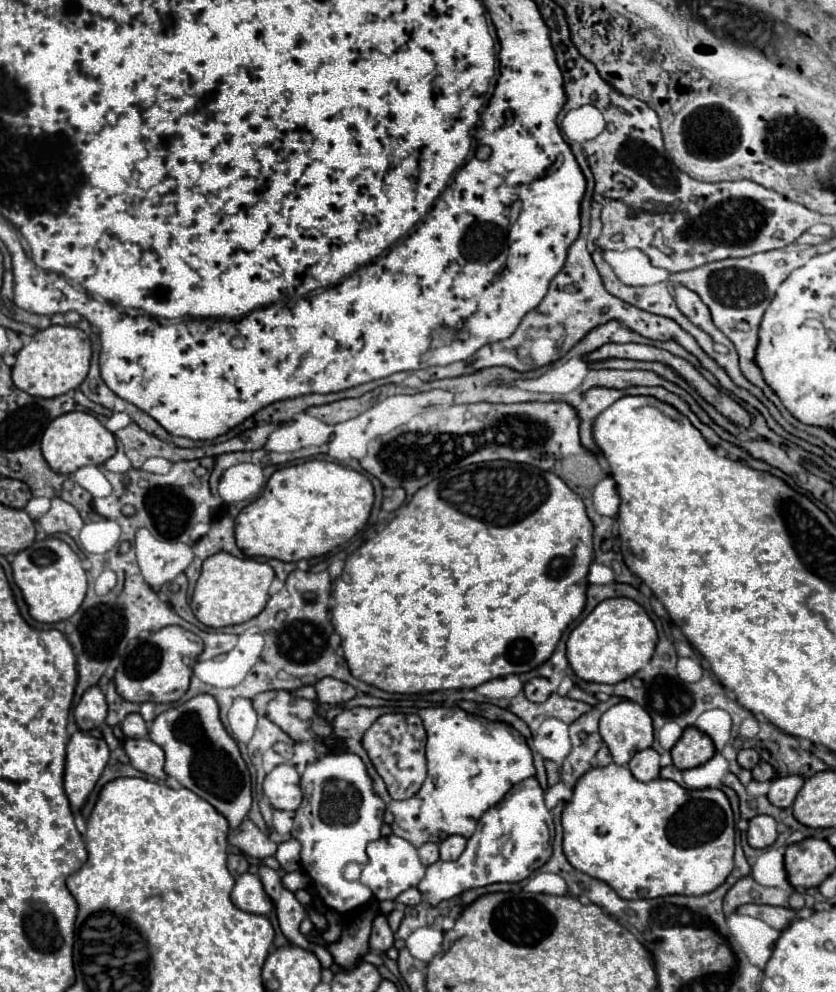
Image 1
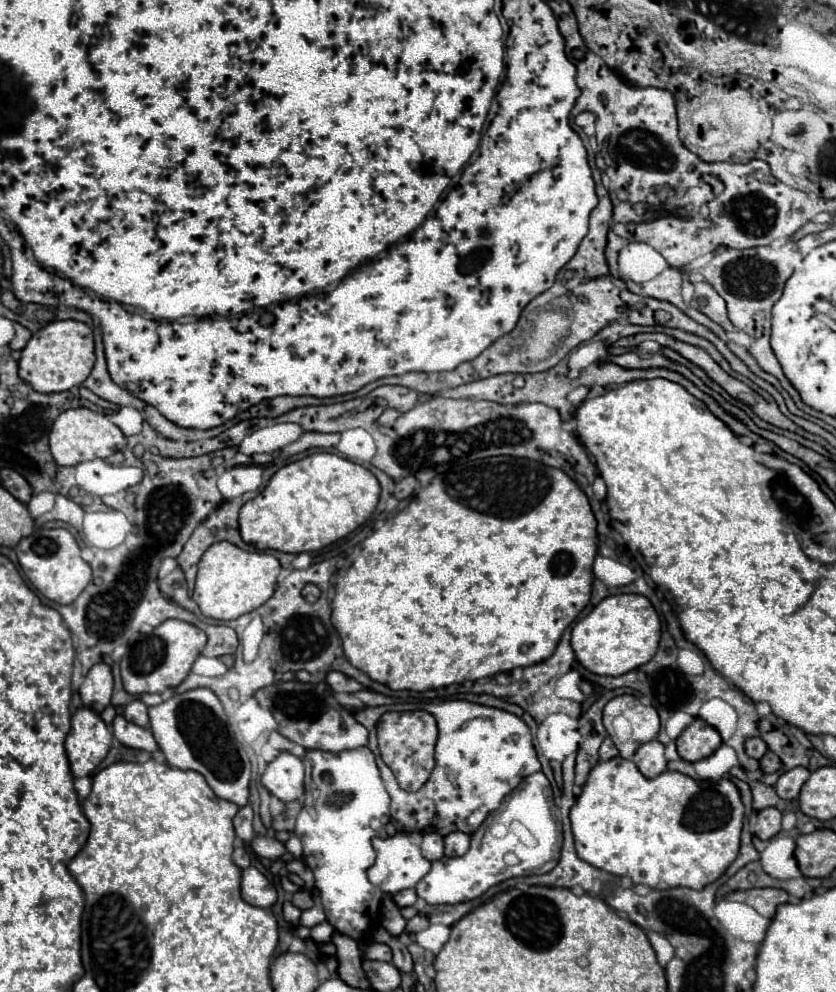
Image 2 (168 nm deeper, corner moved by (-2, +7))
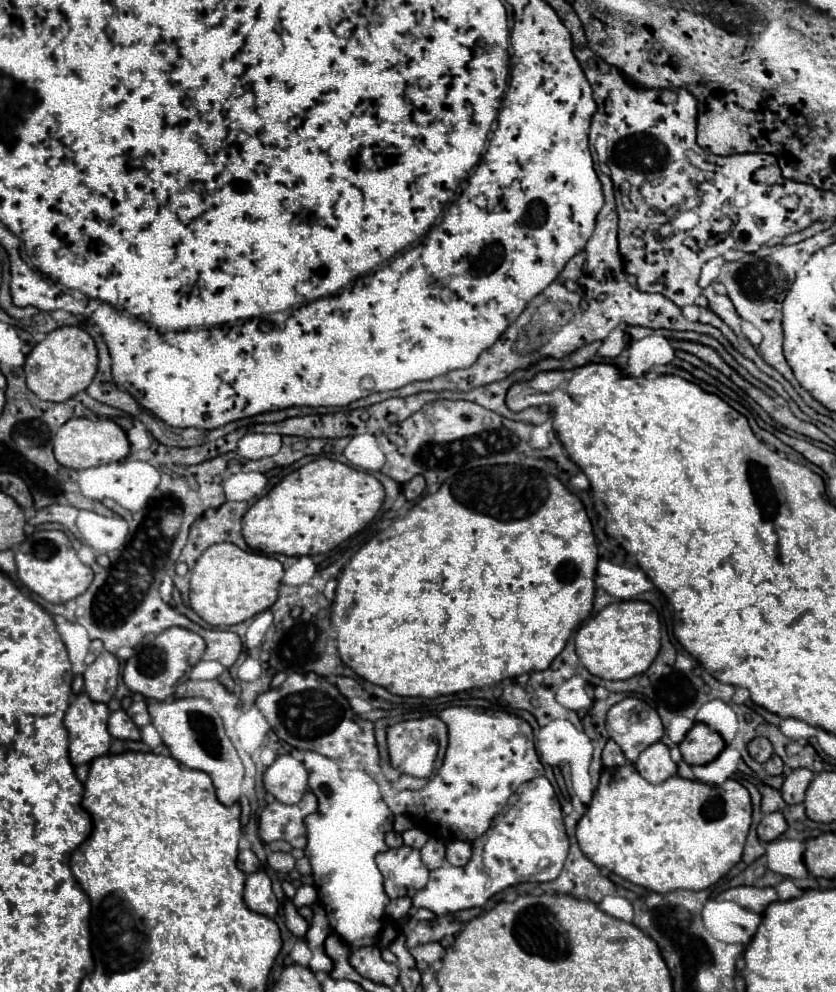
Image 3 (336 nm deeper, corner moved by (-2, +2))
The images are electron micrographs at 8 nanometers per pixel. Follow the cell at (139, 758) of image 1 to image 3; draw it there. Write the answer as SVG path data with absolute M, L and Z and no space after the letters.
M117 710L109 718L109 734L117 740L141 740L139 728L133 724L133 720L125 714L125 710Z

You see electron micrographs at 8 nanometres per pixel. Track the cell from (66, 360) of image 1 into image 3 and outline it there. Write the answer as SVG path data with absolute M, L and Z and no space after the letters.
M63 326L47 334L45 340L41 340L27 356L27 362L23 366L27 376L27 388L35 392L41 400L51 402L65 402L77 392L83 392L95 372L97 372L97 348L93 338L79 326Z

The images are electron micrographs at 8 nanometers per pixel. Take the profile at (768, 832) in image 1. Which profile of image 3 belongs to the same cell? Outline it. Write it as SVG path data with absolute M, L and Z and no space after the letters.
M773 812L773 814L765 814L763 820L757 826L757 836L761 842L771 842L775 838L779 838L785 832L787 824L781 812Z

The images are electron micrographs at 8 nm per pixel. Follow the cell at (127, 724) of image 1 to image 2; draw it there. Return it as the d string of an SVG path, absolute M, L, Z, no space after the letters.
M139 699L131 701L131 703L125 707L123 715L125 715L125 719L129 719L131 723L137 723L137 725L141 725L141 727L147 727L147 725L149 725L147 705L145 705L143 701L139 701Z

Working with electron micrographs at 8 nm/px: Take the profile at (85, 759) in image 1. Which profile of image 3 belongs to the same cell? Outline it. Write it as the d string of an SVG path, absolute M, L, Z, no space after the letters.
M85 694L73 698L63 720L69 734L69 758L73 766L91 764L109 752L111 736L107 732L107 720L107 704L91 702Z

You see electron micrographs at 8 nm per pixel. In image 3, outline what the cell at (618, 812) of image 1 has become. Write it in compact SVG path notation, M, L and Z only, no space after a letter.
M633 764L621 768L605 768L599 786L587 812L577 822L577 842L581 852L599 868L607 868L617 876L643 886L647 890L665 894L671 890L705 890L741 860L743 844L751 826L751 798L749 792L735 780L721 786L671 776L663 784L649 784L639 776Z

